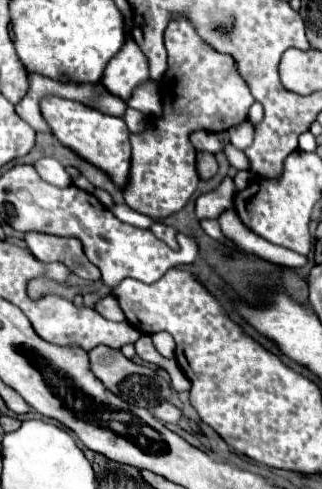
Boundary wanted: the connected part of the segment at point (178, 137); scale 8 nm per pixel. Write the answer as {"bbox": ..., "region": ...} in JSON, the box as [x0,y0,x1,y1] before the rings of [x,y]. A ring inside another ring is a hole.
{"bbox":[123,19,253,217],"region":[[[175,19],[167,25],[165,29],[165,49],[169,57],[169,67],[161,79],[161,95],[163,95],[163,117],[151,119],[151,125],[139,135],[131,135],[131,147],[133,147],[133,157],[131,157],[131,171],[129,171],[129,181],[123,189],[125,203],[149,217],[167,217],[177,213],[187,199],[193,195],[197,189],[199,175],[195,173],[195,147],[189,141],[189,133],[197,129],[205,131],[227,131],[243,121],[247,121],[249,107],[253,105],[253,95],[249,93],[247,83],[241,79],[235,61],[231,55],[217,53],[211,49],[193,29],[193,25],[187,19]]]}

